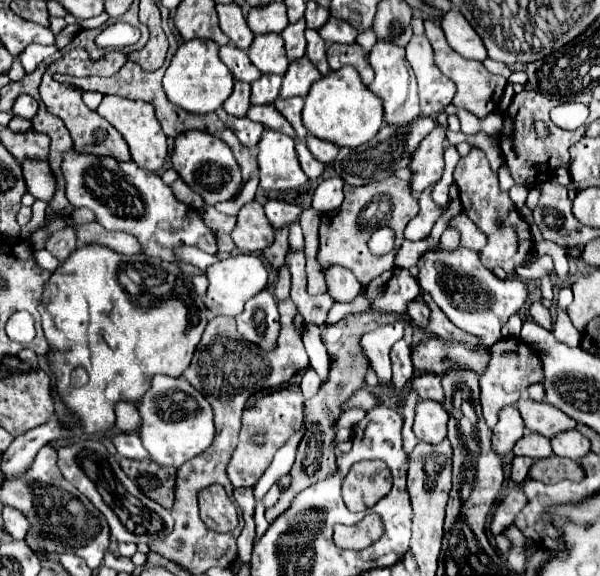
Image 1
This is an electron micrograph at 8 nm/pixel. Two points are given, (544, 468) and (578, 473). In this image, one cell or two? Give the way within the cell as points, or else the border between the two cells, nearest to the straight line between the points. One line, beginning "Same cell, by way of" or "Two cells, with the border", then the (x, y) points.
Same cell, by way of (561, 467)

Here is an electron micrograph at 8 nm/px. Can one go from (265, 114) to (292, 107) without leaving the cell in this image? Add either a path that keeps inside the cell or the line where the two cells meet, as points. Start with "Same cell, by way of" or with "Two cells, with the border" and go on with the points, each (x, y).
Two cells, with the border (273, 104), (277, 111), (293, 126), (294, 132), (298, 135), (298, 140)

